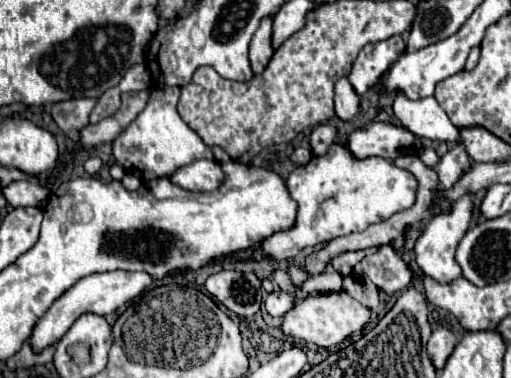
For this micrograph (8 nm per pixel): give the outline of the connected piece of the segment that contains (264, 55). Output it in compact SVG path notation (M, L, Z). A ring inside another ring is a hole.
M264 16L260 26L258 26L258 30L252 36L252 42L250 42L250 64L254 68L254 76L264 72L266 64L270 62L270 56L274 54L274 50L270 46L272 22L274 22L274 16Z

